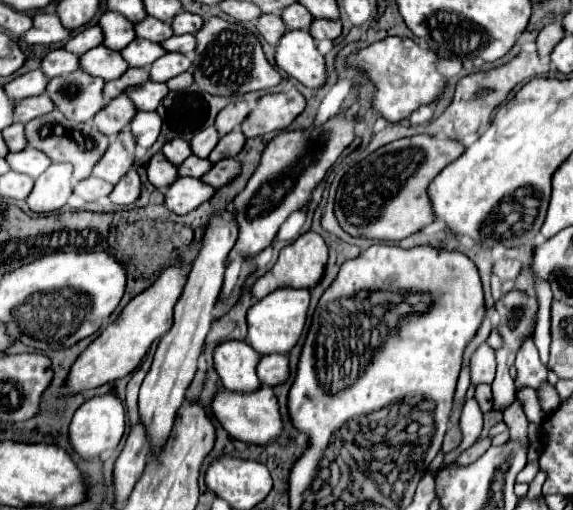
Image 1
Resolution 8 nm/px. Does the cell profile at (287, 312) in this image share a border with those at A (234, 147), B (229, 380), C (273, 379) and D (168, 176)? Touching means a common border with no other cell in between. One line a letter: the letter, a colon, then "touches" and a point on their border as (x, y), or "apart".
A: apart
B: touches (254, 348)
C: touches (274, 353)
D: apart

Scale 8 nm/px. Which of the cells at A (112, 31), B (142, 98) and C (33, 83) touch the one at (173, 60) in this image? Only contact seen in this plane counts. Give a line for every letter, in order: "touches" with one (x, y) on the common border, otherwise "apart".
A: apart
B: touches (157, 81)
C: apart

